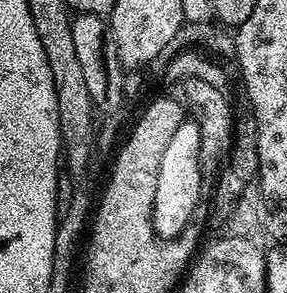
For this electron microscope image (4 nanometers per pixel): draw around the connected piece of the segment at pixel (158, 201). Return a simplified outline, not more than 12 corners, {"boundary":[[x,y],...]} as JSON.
{"boundary":[[185,119],[158,168],[153,230],[178,236],[202,200],[199,123]]}

